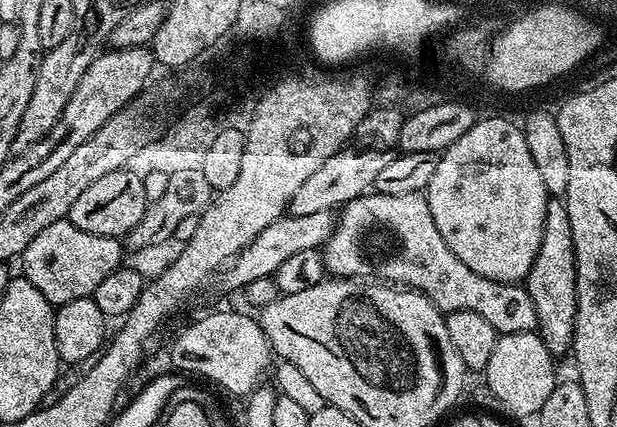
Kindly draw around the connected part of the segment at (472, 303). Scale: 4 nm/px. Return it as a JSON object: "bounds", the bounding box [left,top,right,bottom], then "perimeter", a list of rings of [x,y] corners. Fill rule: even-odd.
{"bounds":[322,192,537,335],"perimeter":[[[369,192],[350,200],[339,211],[335,227],[322,247],[322,261],[325,271],[338,278],[372,279],[419,290],[444,314],[455,310],[478,312],[478,316],[486,316],[497,335],[531,334],[537,329],[534,300],[530,300],[527,285],[486,280],[486,276],[470,272],[438,232],[423,193],[390,196]]]}

